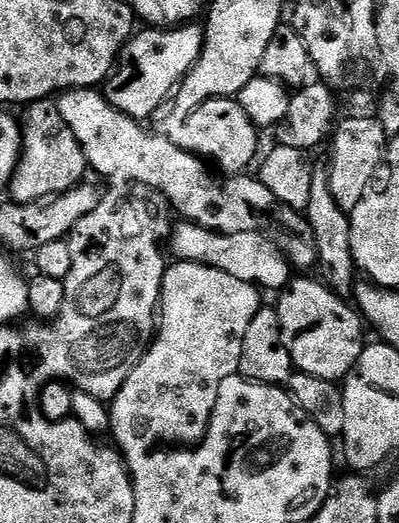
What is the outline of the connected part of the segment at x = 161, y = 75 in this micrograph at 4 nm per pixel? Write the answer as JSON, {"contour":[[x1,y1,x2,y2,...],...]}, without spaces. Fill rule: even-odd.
{"contour":[[182,24,172,28,145,28,145,31,134,33,133,37,125,43,121,56,103,86,105,99,127,118,145,120,149,118,167,99,176,91,189,69,199,60,201,49,205,47,205,31,197,24]]}

